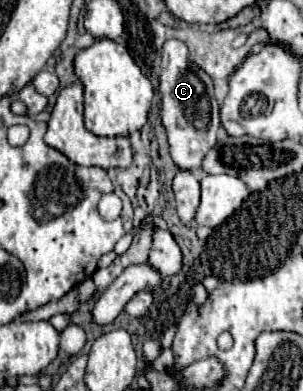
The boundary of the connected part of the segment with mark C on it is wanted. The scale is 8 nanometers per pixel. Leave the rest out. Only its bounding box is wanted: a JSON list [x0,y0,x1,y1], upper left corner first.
[162,40,220,170]

